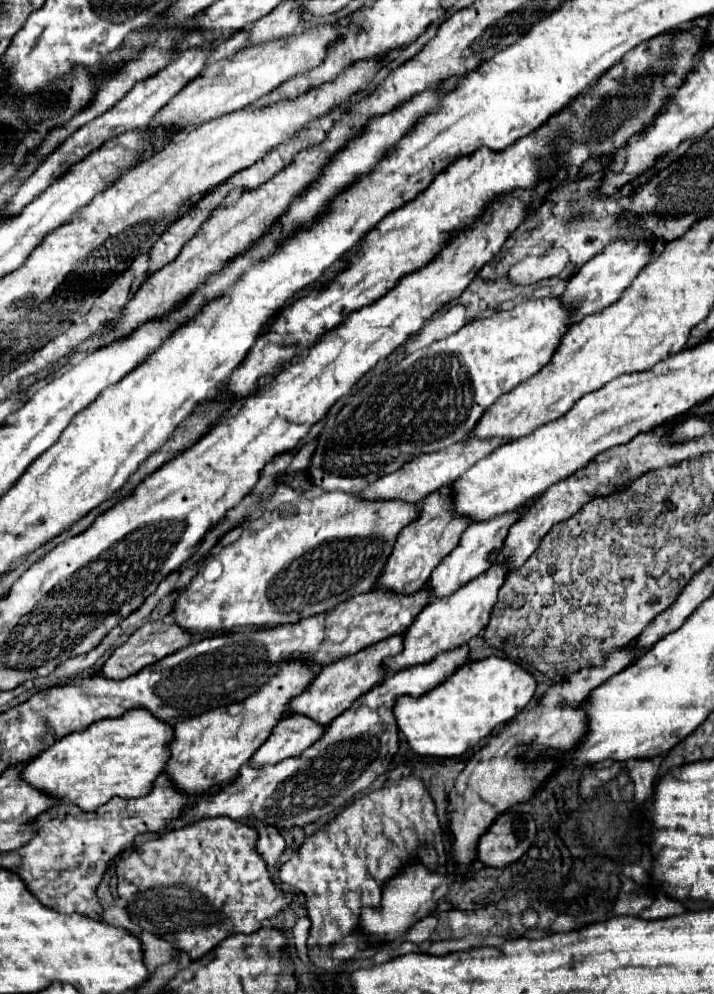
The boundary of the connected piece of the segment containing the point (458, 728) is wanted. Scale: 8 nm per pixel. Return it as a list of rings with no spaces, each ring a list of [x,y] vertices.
[[[484,658],[460,666],[442,684],[420,698],[400,696],[394,704],[398,730],[420,756],[458,756],[478,744],[496,726],[514,718],[532,700],[536,680],[508,658]]]

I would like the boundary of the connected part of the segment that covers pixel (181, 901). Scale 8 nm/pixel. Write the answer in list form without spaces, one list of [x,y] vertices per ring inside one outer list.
[[[224,816],[186,824],[174,832],[166,832],[158,840],[144,840],[116,866],[118,896],[126,902],[128,912],[142,930],[172,942],[192,960],[198,960],[232,934],[252,934],[260,930],[262,920],[274,918],[288,904],[272,884],[266,862],[256,852],[256,840],[258,832],[254,828]]]

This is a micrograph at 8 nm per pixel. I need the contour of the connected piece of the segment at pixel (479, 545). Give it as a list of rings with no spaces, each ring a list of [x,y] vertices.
[[[516,510],[514,514],[504,514],[502,518],[492,518],[490,522],[478,522],[476,524],[470,524],[466,528],[466,532],[462,534],[458,546],[444,558],[444,562],[432,572],[430,580],[428,580],[428,586],[430,586],[430,592],[434,598],[446,598],[448,594],[456,592],[458,588],[462,588],[466,582],[474,580],[476,576],[480,576],[484,570],[490,568],[490,552],[502,548],[502,540],[506,538],[506,532],[508,528],[516,522],[520,510]]]

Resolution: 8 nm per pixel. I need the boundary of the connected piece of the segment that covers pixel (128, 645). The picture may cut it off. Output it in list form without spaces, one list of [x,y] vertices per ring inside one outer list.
[[[170,618],[158,620],[158,622],[146,622],[144,626],[140,626],[122,646],[118,646],[110,658],[104,662],[104,666],[100,668],[100,676],[110,678],[110,680],[122,680],[128,678],[136,672],[140,672],[144,666],[150,666],[162,658],[166,658],[168,654],[174,654],[176,650],[188,646],[192,642],[192,636],[182,630],[180,626],[176,626]]]

